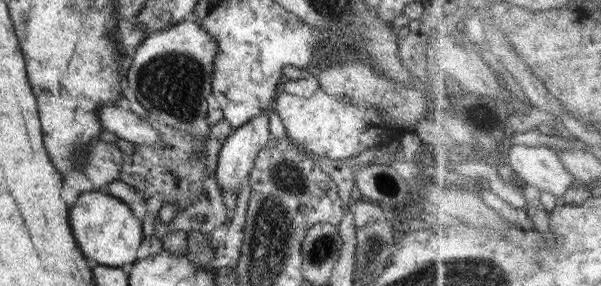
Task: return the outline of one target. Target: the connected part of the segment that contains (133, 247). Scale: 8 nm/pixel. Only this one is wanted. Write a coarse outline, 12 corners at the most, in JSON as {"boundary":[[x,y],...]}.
{"boundary":[[83,192],[69,208],[91,264],[136,262],[143,220],[120,198]]}

